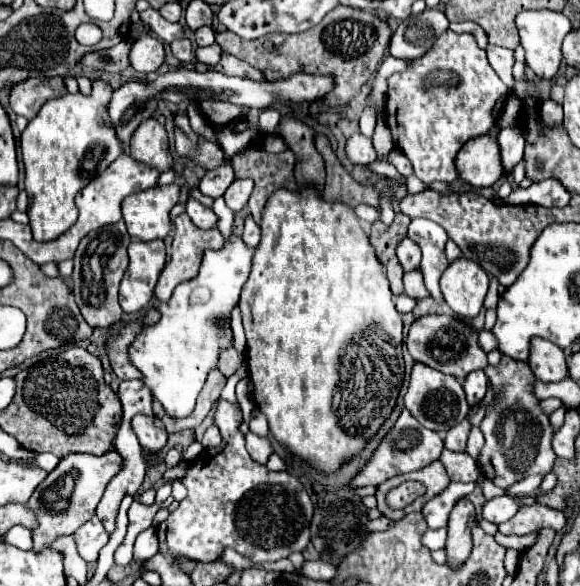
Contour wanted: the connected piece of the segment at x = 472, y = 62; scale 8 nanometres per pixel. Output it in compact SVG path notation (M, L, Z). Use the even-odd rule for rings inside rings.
M445 30L423 56L409 60L409 66L403 72L391 74L387 82L389 100L395 100L395 110L387 114L387 124L395 144L411 160L417 178L425 184L457 180L457 152L467 140L487 134L497 124L499 112L509 96L509 88L495 78L475 38L471 34L455 34L453 30ZM435 68L457 72L461 84L457 88L423 86L423 78Z

